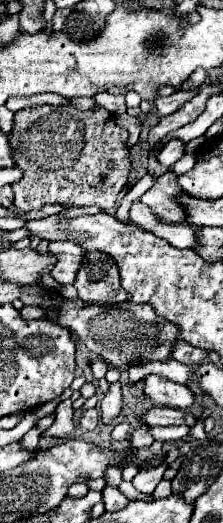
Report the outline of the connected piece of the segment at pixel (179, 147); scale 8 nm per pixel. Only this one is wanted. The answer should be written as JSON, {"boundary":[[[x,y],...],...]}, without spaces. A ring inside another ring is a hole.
{"boundary":[[[173,138],[173,140],[169,140],[169,142],[163,146],[163,150],[161,150],[161,154],[159,154],[159,162],[169,168],[169,166],[175,164],[183,154],[185,154],[185,142],[179,140],[179,138]]]}

